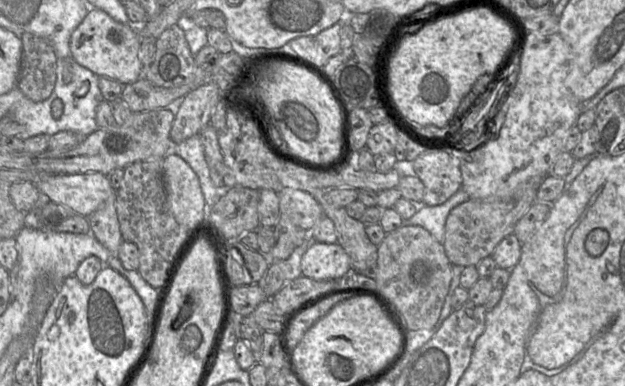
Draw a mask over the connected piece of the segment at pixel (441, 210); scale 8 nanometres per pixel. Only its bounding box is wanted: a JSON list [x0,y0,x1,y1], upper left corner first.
[403,188,470,243]

